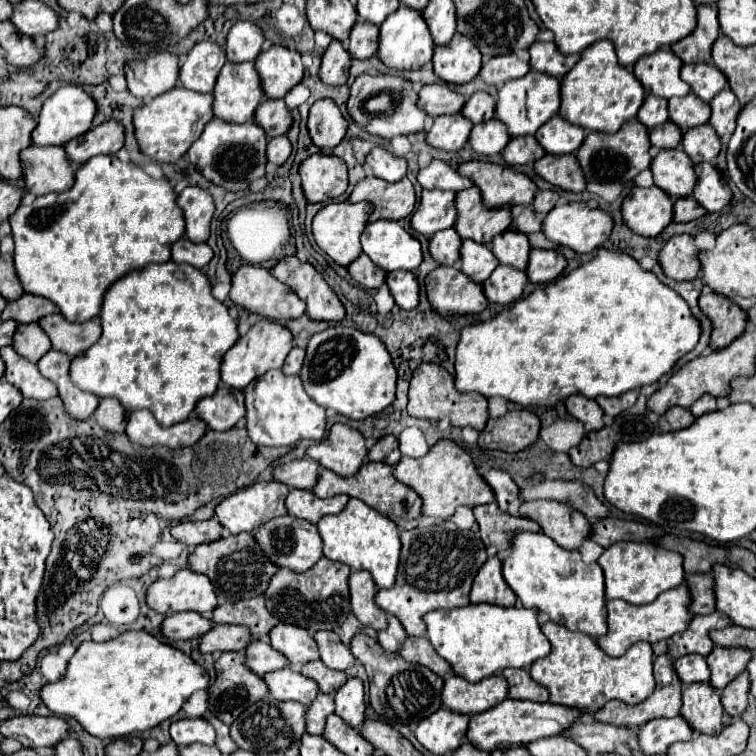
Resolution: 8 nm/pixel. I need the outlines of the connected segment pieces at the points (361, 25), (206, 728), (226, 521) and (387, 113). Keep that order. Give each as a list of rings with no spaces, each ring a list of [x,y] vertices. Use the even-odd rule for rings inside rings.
[[[357,20],[349,36],[349,54],[353,58],[371,58],[377,52],[379,26],[373,26],[365,20]]]
[[[183,718],[171,724],[171,740],[177,746],[189,746],[193,742],[199,744],[215,744],[215,730],[203,718]]]
[[[255,482],[253,486],[239,490],[235,494],[231,494],[229,498],[223,498],[217,506],[215,506],[215,518],[231,530],[231,534],[239,534],[239,532],[251,532],[257,526],[265,524],[267,520],[275,518],[275,516],[285,516],[287,508],[285,508],[285,496],[289,494],[289,488],[285,484],[279,482]]]
[[[361,74],[351,84],[351,96],[347,102],[351,118],[371,134],[381,138],[395,138],[399,134],[417,134],[425,130],[427,114],[417,108],[417,92],[407,78],[391,74]]]

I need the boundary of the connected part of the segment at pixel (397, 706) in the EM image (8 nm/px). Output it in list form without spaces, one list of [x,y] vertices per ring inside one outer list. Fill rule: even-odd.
[[[357,634],[351,638],[349,642],[349,650],[351,654],[365,666],[365,672],[367,676],[371,678],[369,682],[369,704],[371,708],[375,710],[375,714],[391,724],[391,726],[411,726],[411,724],[417,724],[421,722],[425,716],[431,716],[433,712],[437,712],[437,708],[441,708],[441,688],[443,688],[443,678],[433,674],[429,668],[425,666],[419,666],[419,664],[411,664],[411,662],[405,662],[403,658],[399,656],[393,656],[389,652],[385,652],[377,640],[369,638],[367,634]]]

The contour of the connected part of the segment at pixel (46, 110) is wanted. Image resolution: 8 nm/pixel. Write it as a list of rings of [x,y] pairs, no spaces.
[[[61,86],[43,104],[43,110],[37,120],[37,128],[33,130],[33,144],[35,146],[65,146],[69,140],[85,134],[93,126],[95,114],[97,114],[97,104],[83,88]]]

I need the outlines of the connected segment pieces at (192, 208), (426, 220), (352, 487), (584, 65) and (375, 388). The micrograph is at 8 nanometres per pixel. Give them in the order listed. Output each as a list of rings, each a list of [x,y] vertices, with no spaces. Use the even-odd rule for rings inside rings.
[[[189,186],[179,194],[177,204],[185,212],[187,238],[193,242],[207,242],[211,218],[215,214],[213,196],[197,186]]]
[[[423,190],[417,212],[411,218],[413,228],[419,234],[433,236],[437,230],[451,228],[457,222],[455,192]]]
[[[365,460],[365,464],[357,470],[357,476],[349,476],[349,478],[341,478],[335,472],[329,472],[327,468],[321,468],[319,470],[319,480],[317,480],[317,484],[311,492],[319,498],[331,498],[331,496],[337,496],[337,494],[347,494],[351,498],[359,498],[367,506],[371,506],[373,510],[391,518],[399,526],[399,530],[415,528],[417,520],[421,516],[421,498],[411,488],[397,482],[391,474],[391,466],[381,464],[381,462]]]
[[[609,40],[591,44],[575,68],[561,82],[561,108],[559,116],[577,124],[589,132],[613,134],[623,122],[637,116],[645,100],[645,90],[641,82],[621,64],[617,64],[617,54]]]
[[[331,326],[313,334],[299,376],[307,394],[319,406],[333,408],[353,420],[381,414],[395,400],[397,390],[397,370],[385,344],[375,334],[365,334],[349,326]]]

